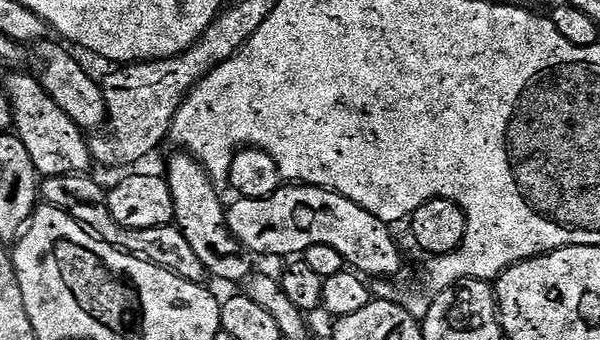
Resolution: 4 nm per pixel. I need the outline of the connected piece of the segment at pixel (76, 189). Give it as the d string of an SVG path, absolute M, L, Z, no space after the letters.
M86 173L76 175L52 175L43 178L40 183L40 195L49 206L68 213L76 222L81 223L90 234L95 235L100 241L117 247L120 251L128 251L140 259L146 259L158 267L168 269L180 277L193 283L205 284L208 276L204 265L200 265L200 257L184 241L184 233L176 225L160 225L152 229L128 229L120 225L110 215L105 205L106 191L98 188Z

